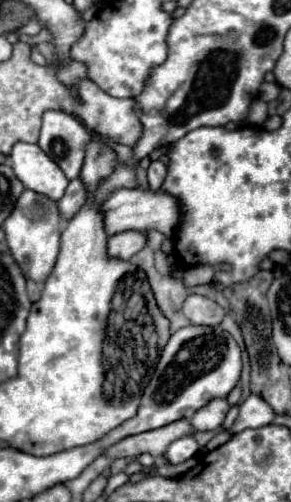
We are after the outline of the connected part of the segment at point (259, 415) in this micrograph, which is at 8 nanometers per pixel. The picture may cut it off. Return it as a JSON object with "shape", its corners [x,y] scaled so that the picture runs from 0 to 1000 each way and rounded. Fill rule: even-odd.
{"shape":[[[869,783],[821,807],[821,831],[787,859],[821,863],[842,855],[890,855],[938,843],[938,835],[945,835],[945,819],[931,815],[931,807],[897,787]]]}

